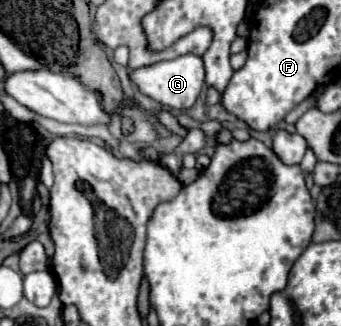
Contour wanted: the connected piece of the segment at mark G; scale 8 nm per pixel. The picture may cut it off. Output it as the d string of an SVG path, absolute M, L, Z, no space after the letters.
M184 54L184 56L178 56L174 60L164 60L164 62L158 62L158 64L152 64L152 66L146 66L146 68L138 68L136 72L130 72L130 78L138 84L140 92L150 96L152 100L172 108L172 110L188 110L194 106L196 98L200 96L202 92L202 86L204 86L204 62L200 56L194 56L194 54Z

